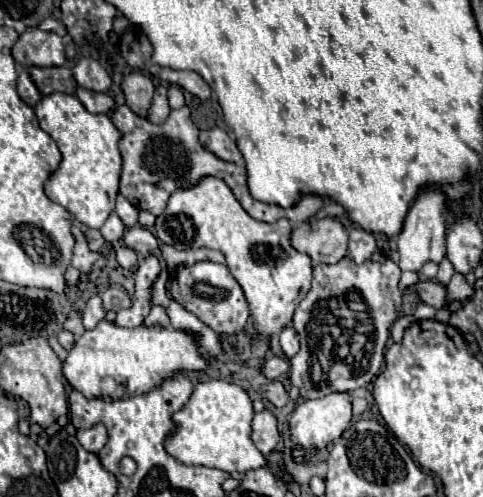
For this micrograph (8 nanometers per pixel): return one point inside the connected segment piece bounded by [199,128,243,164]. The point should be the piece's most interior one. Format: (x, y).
(216, 140)

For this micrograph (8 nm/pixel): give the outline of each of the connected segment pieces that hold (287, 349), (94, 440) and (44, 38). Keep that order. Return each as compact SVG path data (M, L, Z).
M287 326L281 332L279 342L281 342L281 348L283 348L283 352L285 352L287 358L293 358L299 352L299 336L297 336L297 330L293 326Z
M95 424L91 428L79 428L75 436L83 444L85 450L99 452L107 442L107 428L103 424Z
M25 32L13 46L13 58L21 66L61 66L65 62L63 38L55 32Z

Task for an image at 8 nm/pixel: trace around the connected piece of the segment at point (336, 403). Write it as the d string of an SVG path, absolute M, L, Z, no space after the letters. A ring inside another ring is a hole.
M331 392L323 398L315 398L315 400L301 400L291 416L291 436L293 442L301 448L305 448L307 452L317 452L323 450L325 446L329 446L335 438L339 438L343 434L343 430L351 424L353 416L351 416L351 392Z

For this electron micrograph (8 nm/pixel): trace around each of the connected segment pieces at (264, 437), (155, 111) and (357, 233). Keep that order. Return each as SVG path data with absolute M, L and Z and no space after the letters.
M261 410L253 418L253 442L257 448L267 456L279 442L279 430L277 430L277 418L273 416L271 410Z
M157 86L155 96L153 96L153 104L149 110L149 120L153 124L163 124L169 116L169 104L167 104L167 88L165 86Z
M351 228L349 230L349 256L361 264L375 252L375 236L363 228Z

